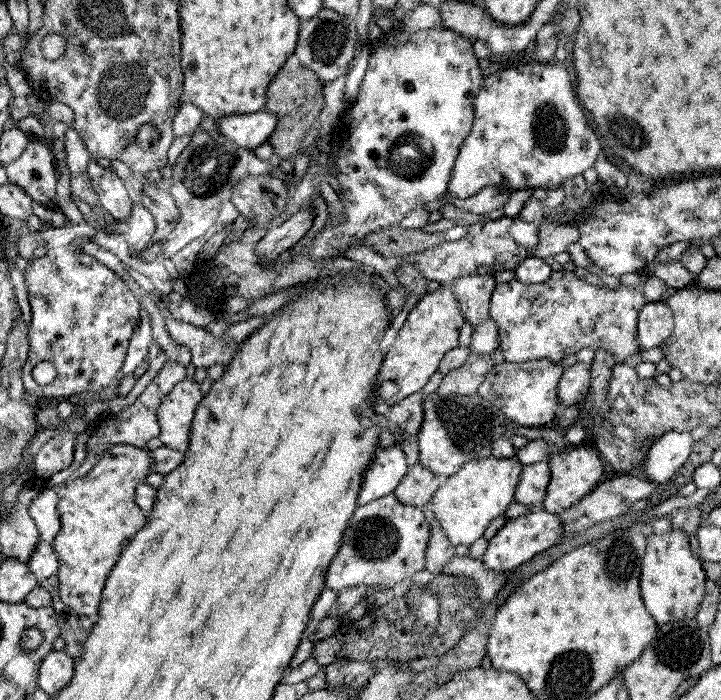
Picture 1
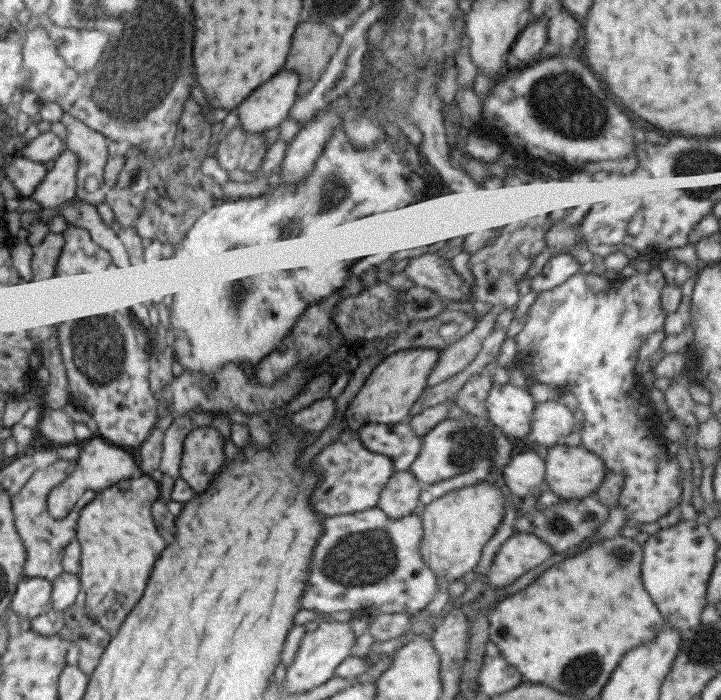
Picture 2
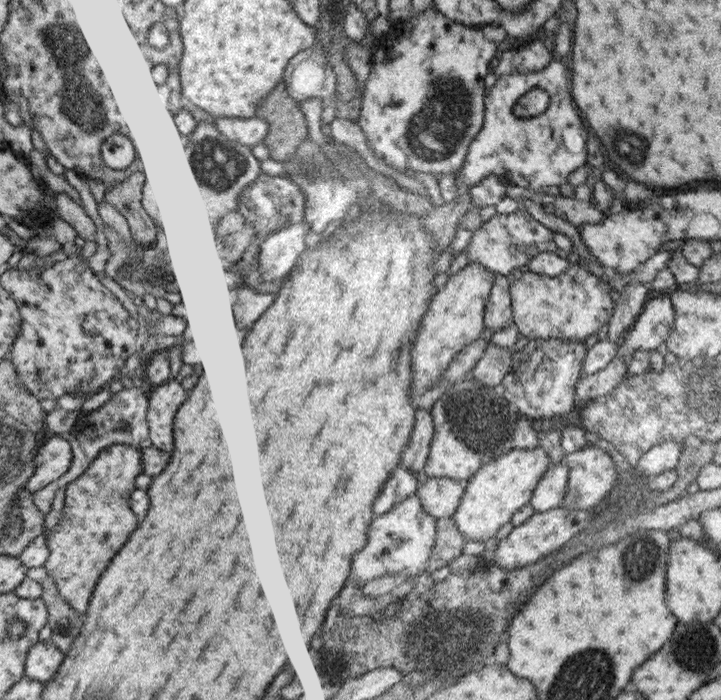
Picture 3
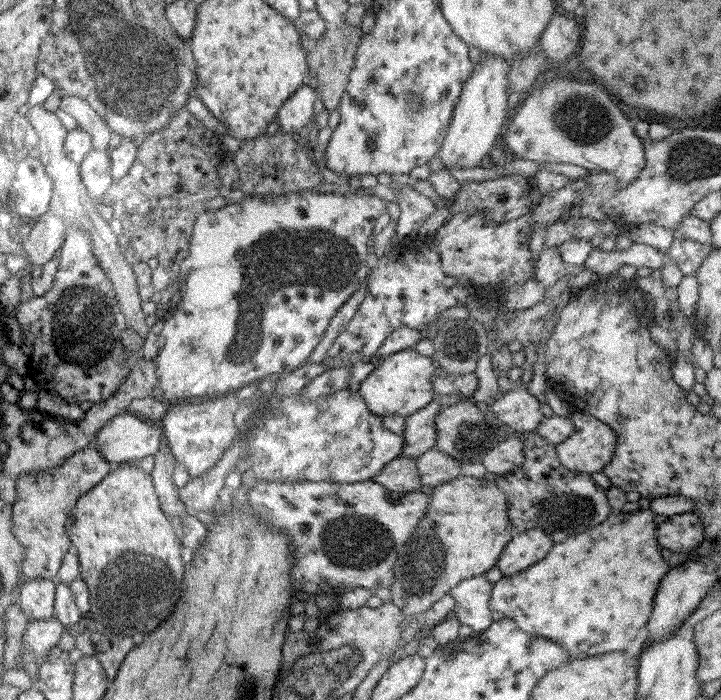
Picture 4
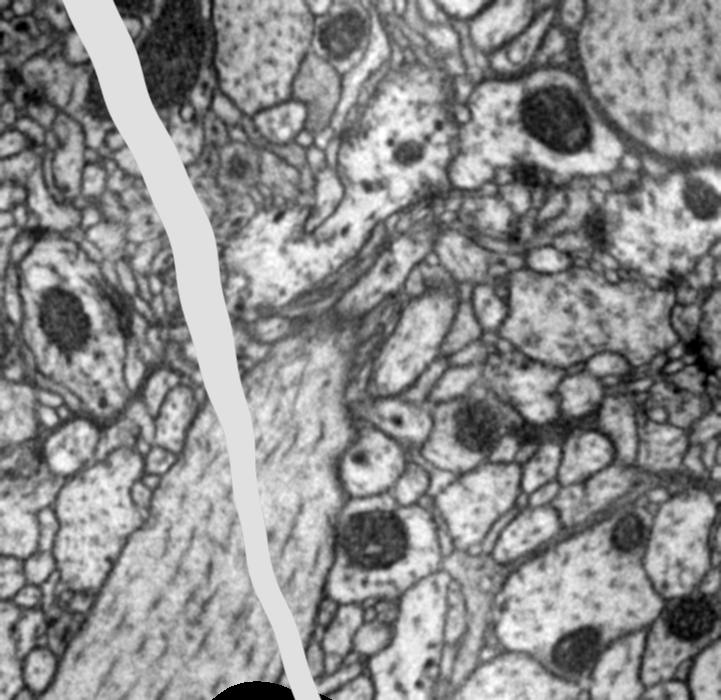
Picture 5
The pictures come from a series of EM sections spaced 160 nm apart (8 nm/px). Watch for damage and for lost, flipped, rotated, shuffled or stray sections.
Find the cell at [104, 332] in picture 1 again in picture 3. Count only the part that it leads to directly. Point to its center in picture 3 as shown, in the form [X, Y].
[77, 335]

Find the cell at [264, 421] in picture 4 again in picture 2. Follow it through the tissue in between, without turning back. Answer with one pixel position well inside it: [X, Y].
[351, 481]

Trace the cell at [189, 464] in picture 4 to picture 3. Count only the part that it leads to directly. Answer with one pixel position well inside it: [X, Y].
[164, 402]

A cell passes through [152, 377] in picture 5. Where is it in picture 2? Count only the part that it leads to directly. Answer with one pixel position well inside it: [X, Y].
[173, 443]

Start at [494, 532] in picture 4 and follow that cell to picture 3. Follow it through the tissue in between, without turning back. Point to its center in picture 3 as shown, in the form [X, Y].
[498, 491]

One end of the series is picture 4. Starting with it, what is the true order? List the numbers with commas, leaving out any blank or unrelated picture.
4, 2, 5, 1, 3

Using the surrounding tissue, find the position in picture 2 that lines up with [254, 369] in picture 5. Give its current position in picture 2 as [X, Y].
[237, 420]

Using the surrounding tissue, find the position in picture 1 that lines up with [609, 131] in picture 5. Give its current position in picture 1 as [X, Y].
[602, 133]

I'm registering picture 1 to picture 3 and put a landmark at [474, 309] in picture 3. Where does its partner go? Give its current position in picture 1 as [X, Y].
[449, 321]

